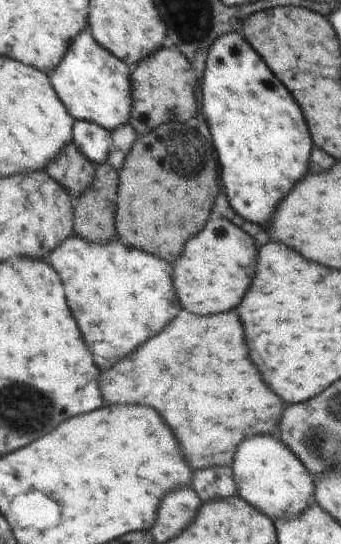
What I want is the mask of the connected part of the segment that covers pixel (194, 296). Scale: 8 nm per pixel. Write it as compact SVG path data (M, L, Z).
M212 216L203 230L185 242L179 260L172 265L173 287L180 306L199 315L220 314L239 306L251 286L257 250L254 240L233 222Z

